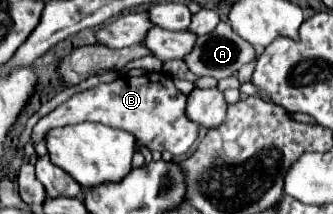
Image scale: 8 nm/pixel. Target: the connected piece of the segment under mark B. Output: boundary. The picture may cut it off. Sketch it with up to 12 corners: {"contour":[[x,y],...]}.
{"contour":[[167,73],[79,93],[33,127],[93,121],[183,155],[199,125]]}

